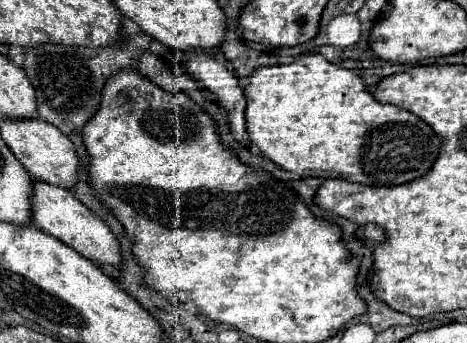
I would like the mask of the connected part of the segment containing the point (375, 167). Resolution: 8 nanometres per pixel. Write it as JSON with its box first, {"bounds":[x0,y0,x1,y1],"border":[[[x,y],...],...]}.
{"bounds":[244,53,440,187],"border":[[[320,53],[300,55],[290,65],[256,67],[248,77],[244,97],[246,129],[252,145],[256,145],[268,161],[286,171],[298,173],[300,177],[340,177],[352,183],[374,187],[400,185],[424,175],[424,171],[432,167],[440,151],[440,139],[430,129],[430,125],[426,125],[420,117],[402,107],[378,103],[354,71],[342,69],[326,61]]]}

